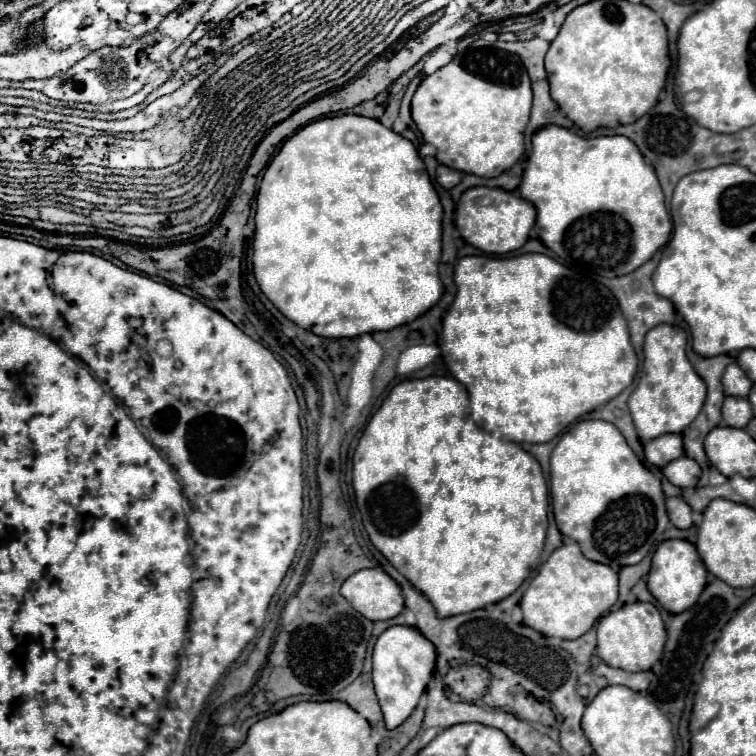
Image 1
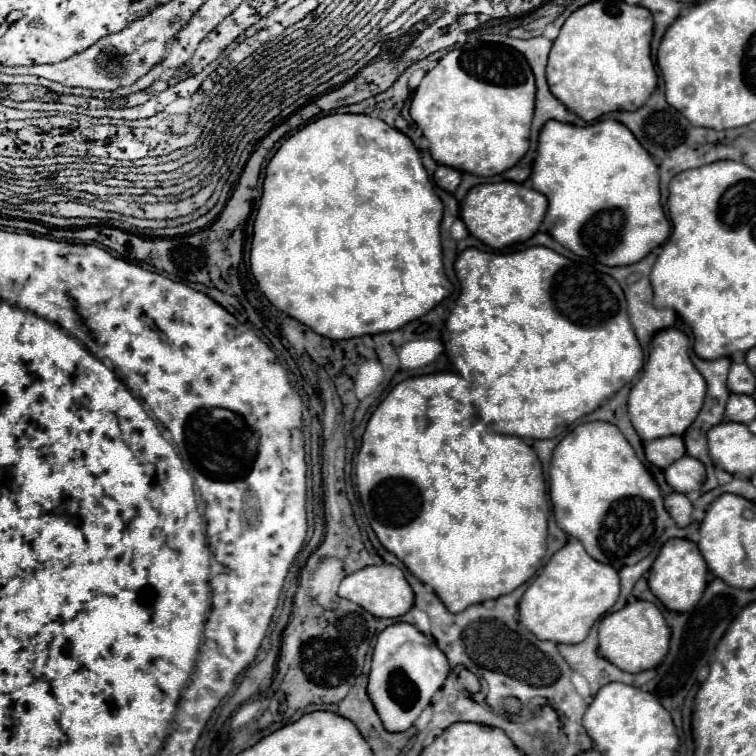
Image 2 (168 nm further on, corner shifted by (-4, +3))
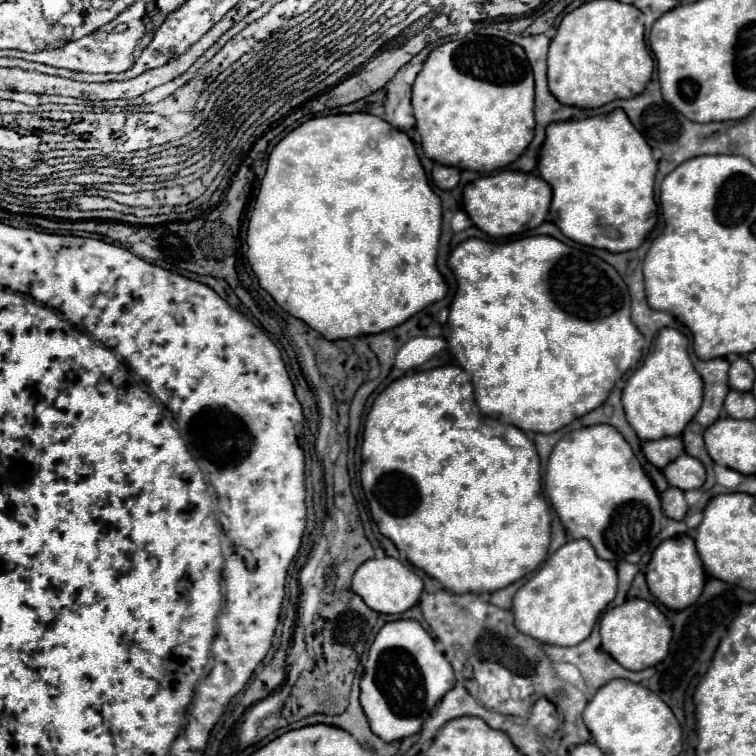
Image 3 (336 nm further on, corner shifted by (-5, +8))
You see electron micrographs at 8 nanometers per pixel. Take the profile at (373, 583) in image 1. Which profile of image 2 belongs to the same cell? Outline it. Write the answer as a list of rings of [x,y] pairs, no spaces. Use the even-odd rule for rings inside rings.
[[[372,565],[372,567],[364,567],[364,569],[344,577],[338,595],[364,607],[374,617],[400,617],[414,603],[414,593],[412,593],[410,585],[406,583],[404,573],[396,565],[378,565],[378,567]]]

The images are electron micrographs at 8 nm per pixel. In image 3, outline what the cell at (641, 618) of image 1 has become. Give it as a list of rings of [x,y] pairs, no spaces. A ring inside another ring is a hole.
[[[635,598],[627,600],[617,608],[607,610],[599,622],[599,630],[601,630],[601,648],[609,652],[627,670],[645,670],[649,666],[655,666],[669,652],[671,642],[669,622],[659,612],[659,608],[655,608],[655,604],[647,600]]]

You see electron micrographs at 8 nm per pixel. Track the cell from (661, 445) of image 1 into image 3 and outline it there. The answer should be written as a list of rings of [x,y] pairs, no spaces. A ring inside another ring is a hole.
[[[677,436],[651,440],[651,442],[643,444],[643,454],[645,454],[647,462],[651,462],[655,468],[663,470],[669,462],[673,462],[677,456],[683,454],[683,444],[681,444],[681,438],[677,438]]]

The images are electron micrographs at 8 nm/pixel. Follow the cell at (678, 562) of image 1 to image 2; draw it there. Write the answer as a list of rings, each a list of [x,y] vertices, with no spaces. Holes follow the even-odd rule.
[[[668,539],[662,545],[662,549],[650,569],[648,585],[650,585],[650,591],[660,599],[660,603],[666,609],[684,613],[684,611],[692,609],[696,605],[696,601],[700,601],[704,587],[706,587],[706,577],[708,577],[708,567],[706,567],[704,557],[700,557],[698,545],[688,539]]]

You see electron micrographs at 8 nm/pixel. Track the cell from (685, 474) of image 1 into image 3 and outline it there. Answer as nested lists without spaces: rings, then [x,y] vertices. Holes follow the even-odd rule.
[[[681,454],[677,460],[673,460],[673,464],[665,466],[663,474],[665,474],[669,486],[681,488],[683,492],[693,490],[693,488],[701,488],[705,482],[703,464],[689,454]]]

